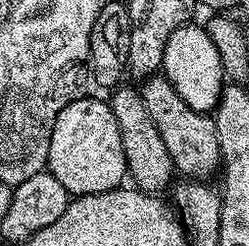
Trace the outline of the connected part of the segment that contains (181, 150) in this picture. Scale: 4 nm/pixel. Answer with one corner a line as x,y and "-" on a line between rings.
162,75
146,78
139,89
141,99
157,131
161,131
161,139
169,150
169,159
173,159
176,174
187,179
206,182
221,169
221,147
217,143
217,127
211,113
198,113
177,95
177,91

